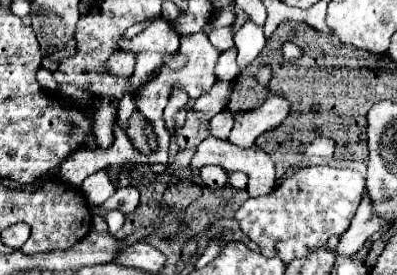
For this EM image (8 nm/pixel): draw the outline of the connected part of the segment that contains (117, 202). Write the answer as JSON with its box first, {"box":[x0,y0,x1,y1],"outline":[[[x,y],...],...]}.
{"box":[91,187,139,217],"outline":[[[121,187],[121,189],[117,189],[117,193],[115,193],[111,199],[107,199],[103,205],[99,205],[99,207],[91,205],[91,213],[93,213],[93,217],[95,217],[95,215],[105,215],[107,211],[119,209],[121,213],[129,215],[129,213],[133,213],[137,207],[139,207],[139,189],[137,189],[137,187]]]}

